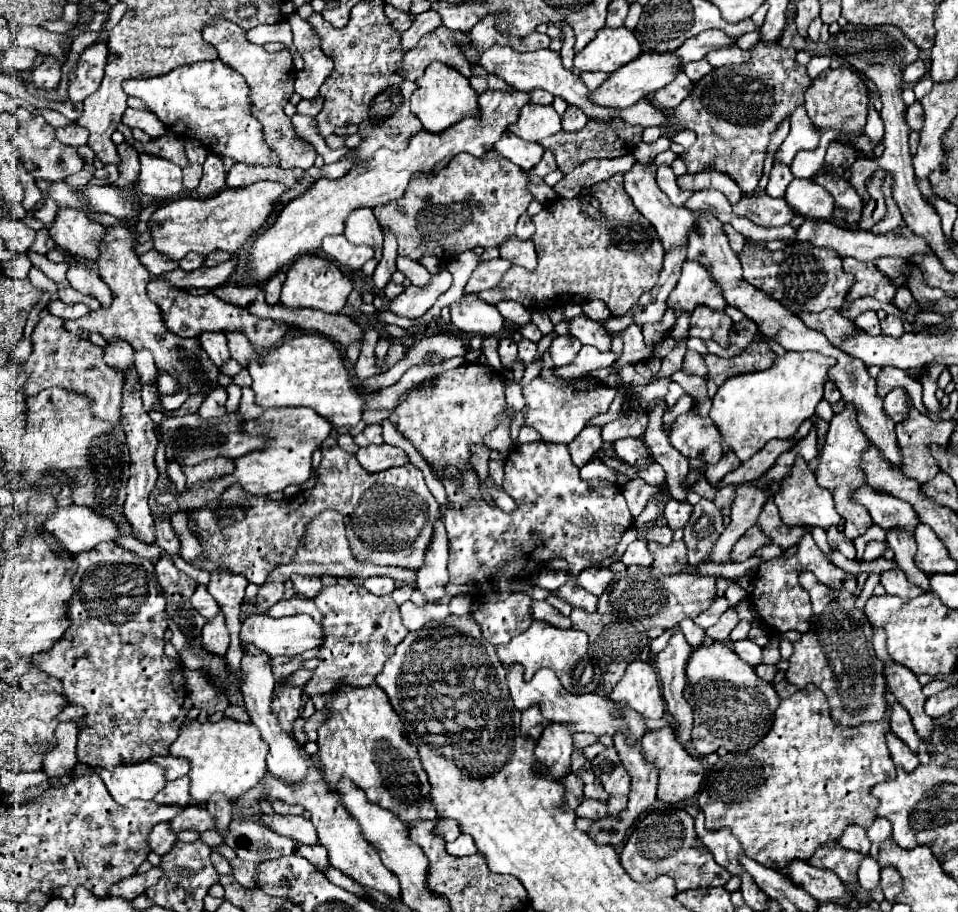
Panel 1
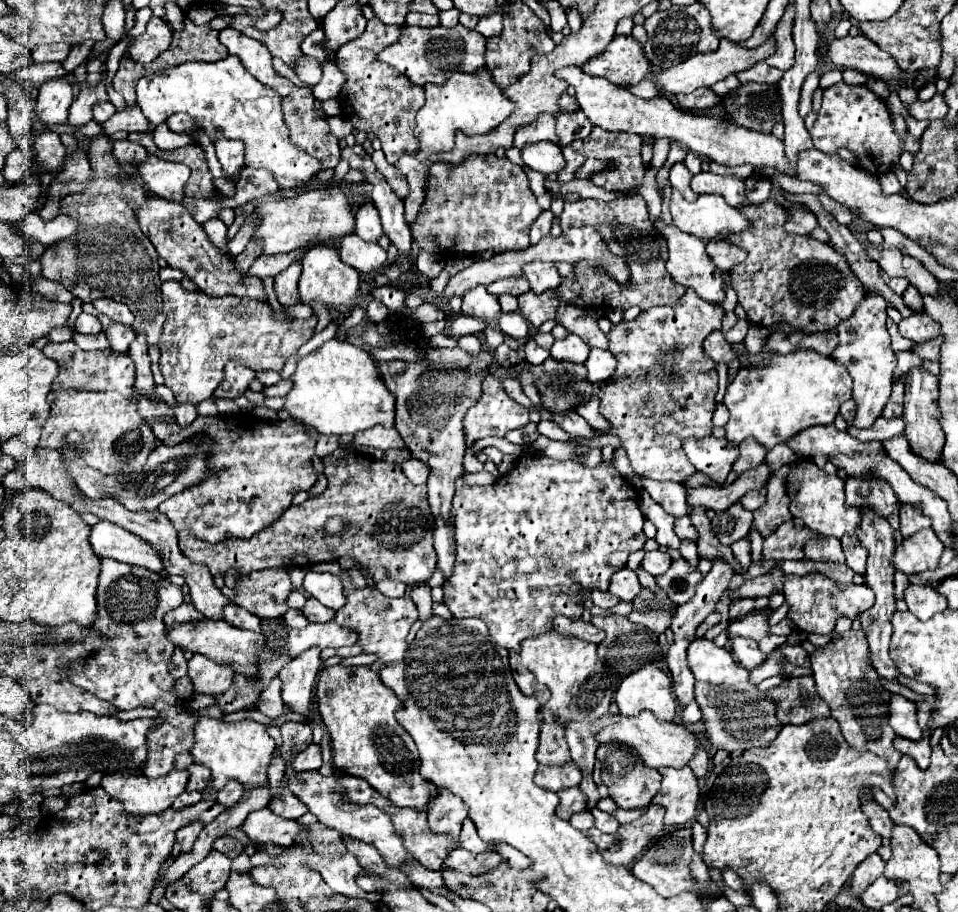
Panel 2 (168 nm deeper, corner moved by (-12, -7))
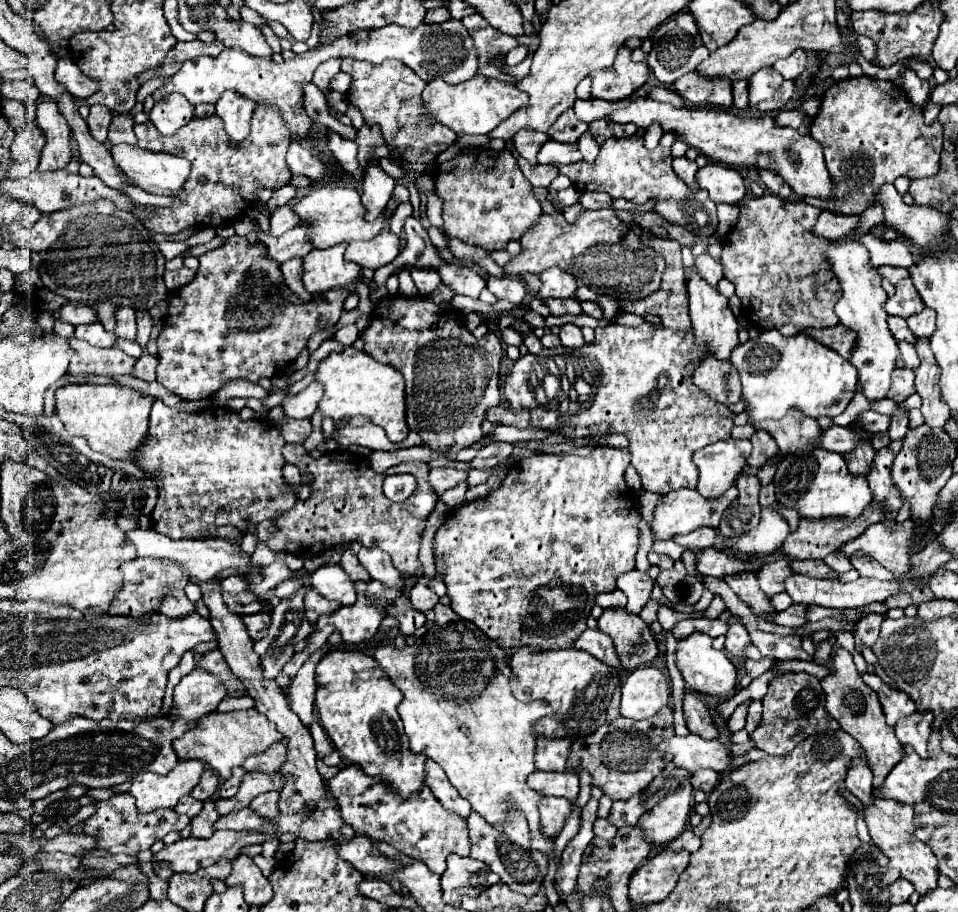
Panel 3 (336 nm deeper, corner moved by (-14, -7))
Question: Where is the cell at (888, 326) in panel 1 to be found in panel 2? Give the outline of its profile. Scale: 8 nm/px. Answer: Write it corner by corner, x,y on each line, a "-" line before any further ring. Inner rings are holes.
917,312
899,322
899,332
917,344
923,344
939,336
939,324
929,314

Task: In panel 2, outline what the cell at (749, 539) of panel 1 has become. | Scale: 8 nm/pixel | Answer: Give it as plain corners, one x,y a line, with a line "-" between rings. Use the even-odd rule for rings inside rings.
797,518
781,524
771,536
765,538
763,544
763,558
767,560
803,560
803,546
809,542
809,538
819,538
819,534
813,534
803,522
797,522

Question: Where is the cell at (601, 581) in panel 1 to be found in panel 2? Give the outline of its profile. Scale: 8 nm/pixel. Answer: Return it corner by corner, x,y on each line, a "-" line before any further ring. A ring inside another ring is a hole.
623,568
617,574
613,574
613,582
609,586
609,592
619,596
623,602
633,602
635,596
641,592
641,584
639,584
635,570

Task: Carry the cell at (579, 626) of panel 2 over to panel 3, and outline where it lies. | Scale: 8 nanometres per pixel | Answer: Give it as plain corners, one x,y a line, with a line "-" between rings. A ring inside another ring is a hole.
587,628
587,630
575,640
575,648
593,654
595,658
603,660
603,662
609,664
609,666
621,668
621,664
619,664
619,660
617,660
617,654
615,654
615,648
613,648
613,642
611,642
611,636
607,636
607,634
601,632
599,628
595,628
595,630

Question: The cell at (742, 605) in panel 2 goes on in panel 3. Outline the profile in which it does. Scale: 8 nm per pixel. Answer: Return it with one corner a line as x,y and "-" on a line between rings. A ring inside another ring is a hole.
781,558
781,560
775,560
775,562
769,562
769,564
761,566
761,570
757,574
757,580
759,580
759,586
761,586
761,590
765,592
767,598
773,598
775,594
783,592
783,578
787,574
793,574
789,570
787,558

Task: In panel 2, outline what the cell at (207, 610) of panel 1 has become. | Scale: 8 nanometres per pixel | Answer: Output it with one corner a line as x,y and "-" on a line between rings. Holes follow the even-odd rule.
229,604
225,606
225,622
243,628
243,630
253,630
253,632
261,632
261,620
255,614
249,614
249,610

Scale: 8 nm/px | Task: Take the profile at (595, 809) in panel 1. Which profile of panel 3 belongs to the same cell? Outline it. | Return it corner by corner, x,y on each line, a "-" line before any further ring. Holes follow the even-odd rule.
597,818
597,822
595,822
595,826
593,826
593,832
595,832
595,836
599,836
599,838
605,838
605,840
611,840
613,836
615,836
615,832
617,832
617,828
607,820
607,818

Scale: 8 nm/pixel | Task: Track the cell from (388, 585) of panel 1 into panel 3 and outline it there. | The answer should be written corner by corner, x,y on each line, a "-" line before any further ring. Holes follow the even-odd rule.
359,550
359,562
367,568
373,580
379,580
385,586
399,586
403,584
401,574
391,566
391,558
383,554
383,550

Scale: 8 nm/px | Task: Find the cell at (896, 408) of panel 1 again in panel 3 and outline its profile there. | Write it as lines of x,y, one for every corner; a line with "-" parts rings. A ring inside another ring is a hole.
831,426
823,434
823,448
831,450
831,452
837,452
837,454
847,454
849,450
853,450
861,442
861,438
863,436
855,430
851,430
849,426
847,428

